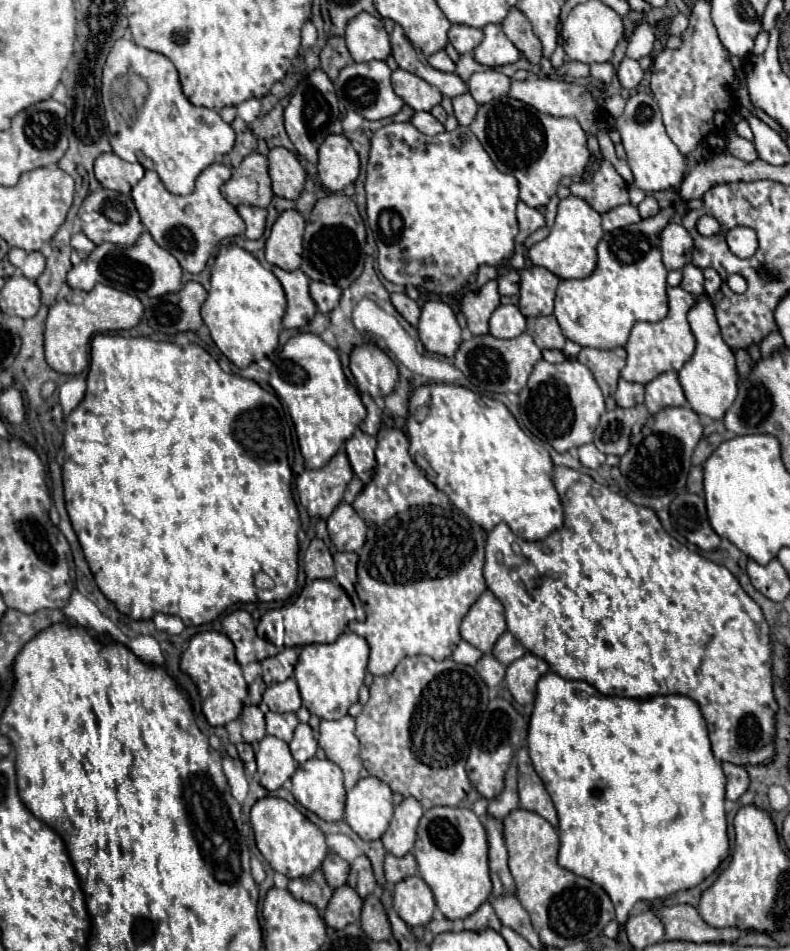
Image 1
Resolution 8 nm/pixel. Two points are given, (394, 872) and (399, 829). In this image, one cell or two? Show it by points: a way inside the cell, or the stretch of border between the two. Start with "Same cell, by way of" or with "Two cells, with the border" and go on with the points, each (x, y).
Two cells, with the border (386, 854), (391, 854), (395, 857), (401, 858), (405, 855), (408, 855), (409, 853), (412, 853)

